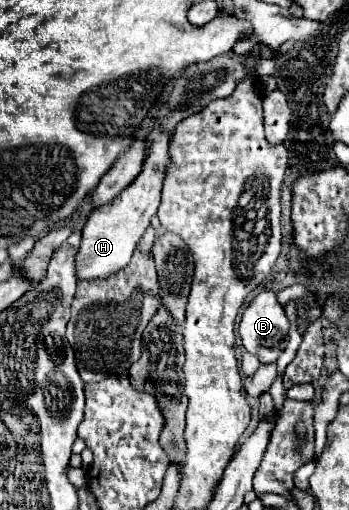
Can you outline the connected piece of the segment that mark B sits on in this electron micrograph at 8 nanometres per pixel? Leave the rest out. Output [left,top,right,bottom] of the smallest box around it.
[238,291,288,363]

